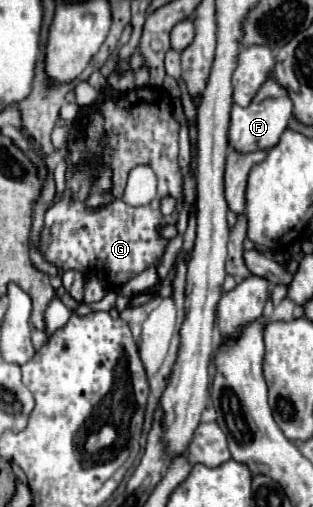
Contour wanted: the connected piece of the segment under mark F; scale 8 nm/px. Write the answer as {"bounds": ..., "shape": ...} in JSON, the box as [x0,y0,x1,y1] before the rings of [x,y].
{"bounds":[228,78,292,152],"shape":[[[270,78],[254,96],[252,104],[248,108],[242,108],[238,104],[232,106],[230,112],[230,130],[228,130],[228,144],[236,152],[256,152],[256,150],[270,150],[280,142],[282,132],[288,126],[288,120],[292,116],[292,102],[288,98],[288,92]]]}

